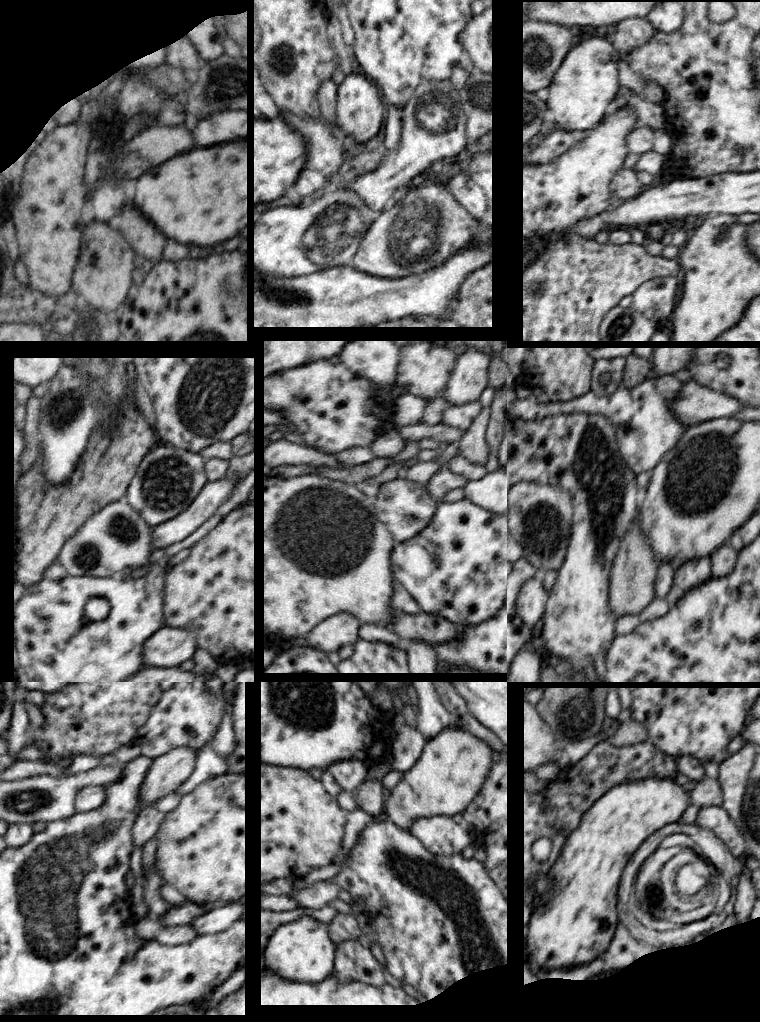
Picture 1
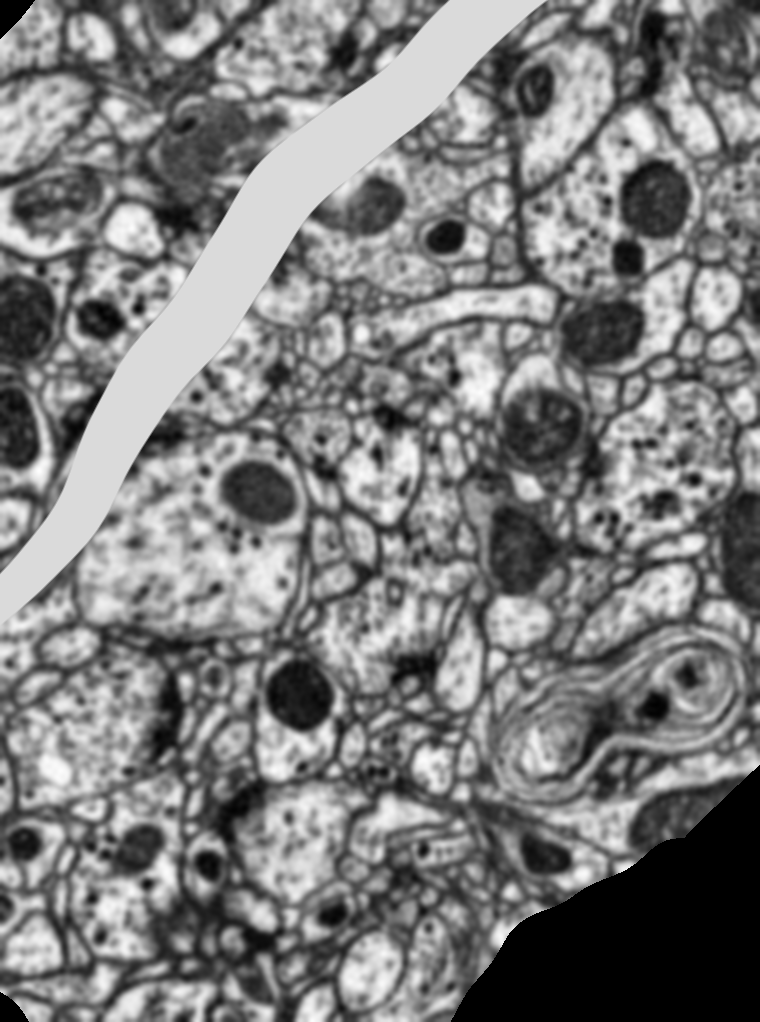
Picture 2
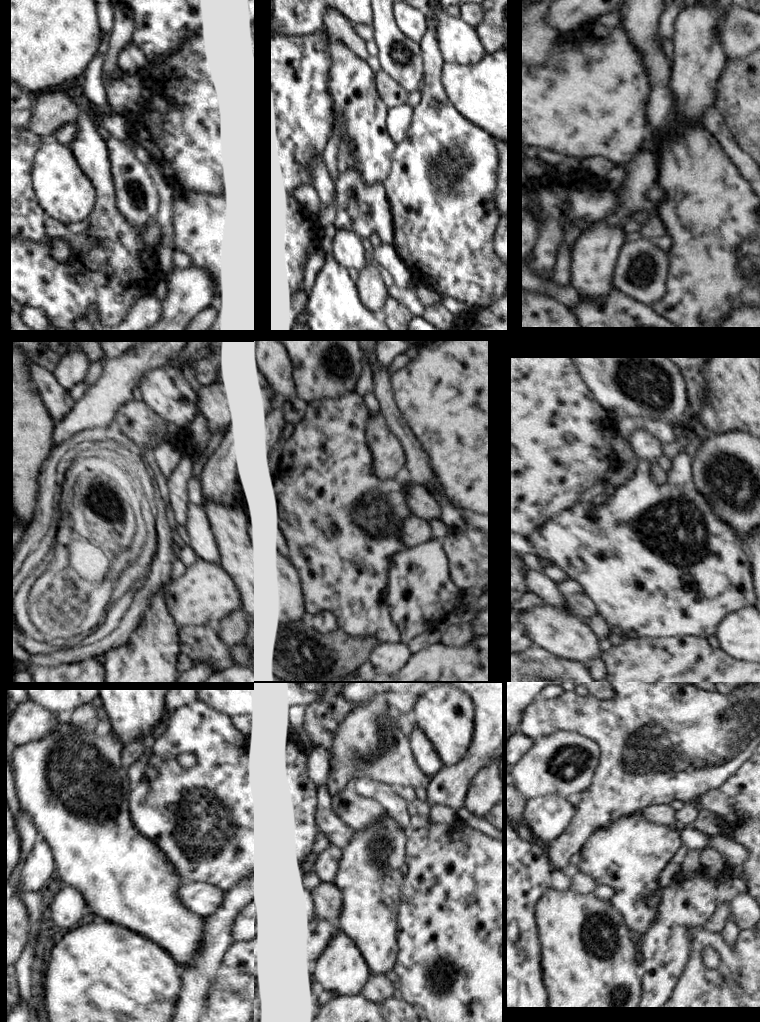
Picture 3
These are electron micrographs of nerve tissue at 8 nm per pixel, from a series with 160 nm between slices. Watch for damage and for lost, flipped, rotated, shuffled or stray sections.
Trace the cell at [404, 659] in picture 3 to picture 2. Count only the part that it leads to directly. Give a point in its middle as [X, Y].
[450, 450]

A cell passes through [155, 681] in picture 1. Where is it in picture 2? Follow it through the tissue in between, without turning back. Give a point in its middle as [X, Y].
[35, 686]

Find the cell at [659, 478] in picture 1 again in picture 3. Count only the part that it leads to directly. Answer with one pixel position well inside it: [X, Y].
[368, 916]

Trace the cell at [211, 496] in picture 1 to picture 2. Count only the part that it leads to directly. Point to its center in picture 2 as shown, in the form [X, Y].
[10, 520]

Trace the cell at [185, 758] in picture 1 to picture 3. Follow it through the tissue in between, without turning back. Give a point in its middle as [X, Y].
[372, 290]

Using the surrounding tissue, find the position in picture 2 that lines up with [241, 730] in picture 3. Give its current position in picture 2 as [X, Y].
[591, 497]

